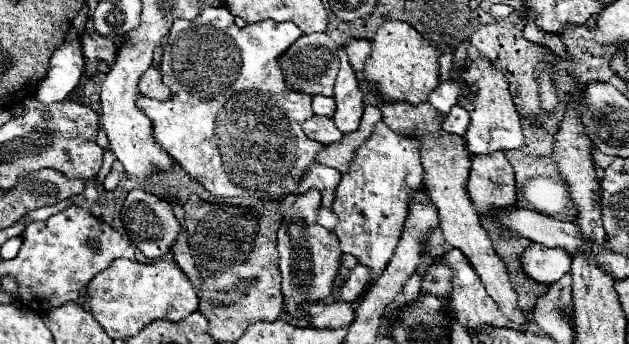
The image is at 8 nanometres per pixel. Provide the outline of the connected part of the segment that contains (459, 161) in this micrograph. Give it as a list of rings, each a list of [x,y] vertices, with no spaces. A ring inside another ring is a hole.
[[[353,38],[347,44],[343,44],[341,48],[347,54],[349,64],[355,70],[355,76],[359,80],[359,86],[361,86],[361,92],[365,96],[365,102],[367,104],[375,104],[383,112],[383,122],[389,128],[393,128],[393,132],[399,132],[401,136],[417,138],[421,142],[421,146],[423,146],[421,164],[423,164],[423,170],[425,170],[423,190],[427,192],[427,196],[431,198],[431,202],[435,204],[435,208],[439,212],[439,228],[443,230],[445,240],[451,246],[459,248],[469,258],[469,262],[477,270],[479,278],[483,280],[489,296],[493,296],[493,300],[497,300],[497,304],[501,304],[501,308],[505,308],[507,316],[513,322],[523,324],[525,322],[525,314],[517,308],[517,296],[515,296],[511,284],[509,284],[509,276],[507,276],[505,264],[501,264],[501,258],[493,252],[491,240],[489,240],[487,232],[481,228],[479,214],[477,214],[477,210],[473,206],[473,200],[469,198],[469,192],[467,192],[471,158],[469,158],[467,144],[465,144],[463,136],[445,132],[441,128],[441,124],[445,120],[445,114],[439,114],[429,102],[417,104],[417,108],[415,108],[409,102],[387,102],[387,100],[381,100],[377,88],[365,80],[365,62],[371,56],[371,40],[367,40],[367,38]]]

